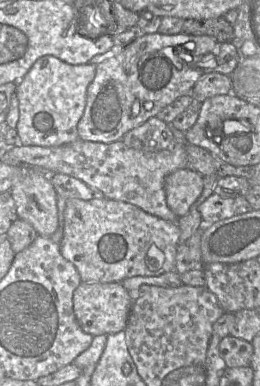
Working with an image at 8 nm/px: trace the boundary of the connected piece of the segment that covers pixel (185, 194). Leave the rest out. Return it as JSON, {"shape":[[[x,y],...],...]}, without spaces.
{"shape":[[[189,168],[170,173],[164,181],[166,202],[178,216],[186,215],[204,188],[203,176]]]}

